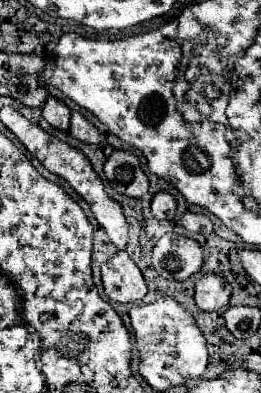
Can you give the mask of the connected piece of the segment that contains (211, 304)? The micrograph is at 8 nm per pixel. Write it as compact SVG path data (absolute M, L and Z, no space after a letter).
M205 274L195 282L195 304L201 310L219 310L231 298L231 286L221 274Z

